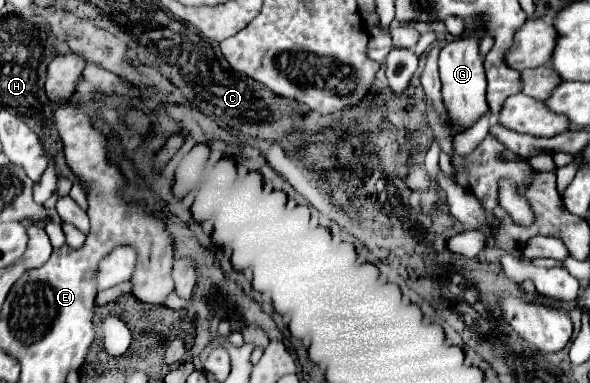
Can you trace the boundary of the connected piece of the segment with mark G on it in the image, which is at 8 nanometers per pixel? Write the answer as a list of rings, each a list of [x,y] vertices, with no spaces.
[[[470,34],[466,38],[458,36],[444,44],[440,50],[440,78],[442,78],[442,96],[448,108],[450,120],[468,128],[476,122],[486,110],[486,76],[484,76],[484,56],[480,54],[480,36]]]

